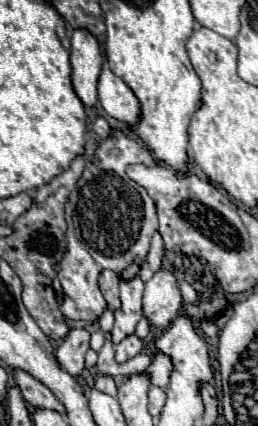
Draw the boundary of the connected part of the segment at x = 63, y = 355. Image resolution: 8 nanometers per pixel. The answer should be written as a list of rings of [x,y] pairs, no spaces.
[[[72,328],[56,350],[56,362],[72,376],[80,376],[84,370],[84,354],[90,348],[90,334],[84,328]]]

